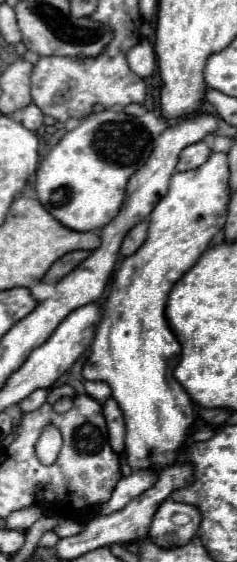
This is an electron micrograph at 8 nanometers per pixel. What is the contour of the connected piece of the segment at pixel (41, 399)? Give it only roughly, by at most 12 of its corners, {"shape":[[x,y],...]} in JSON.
{"shape":[[37,388],[17,404],[21,412],[33,412],[47,402],[49,390]]}

